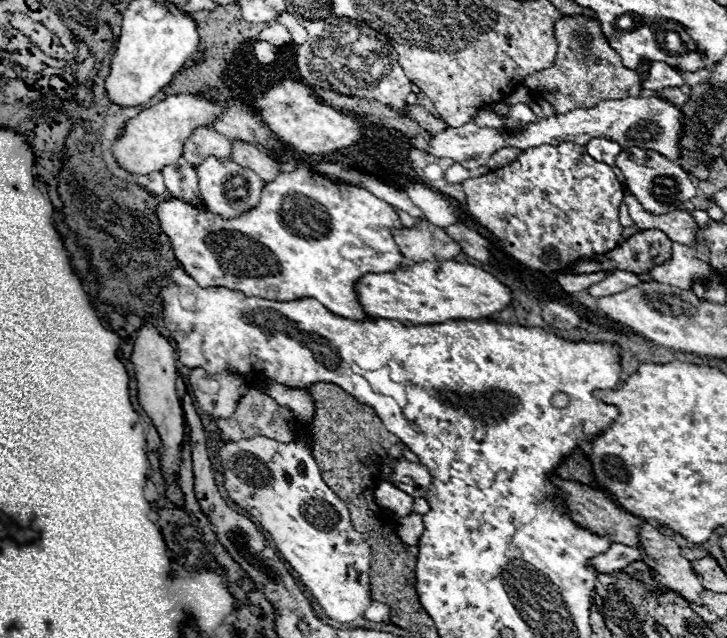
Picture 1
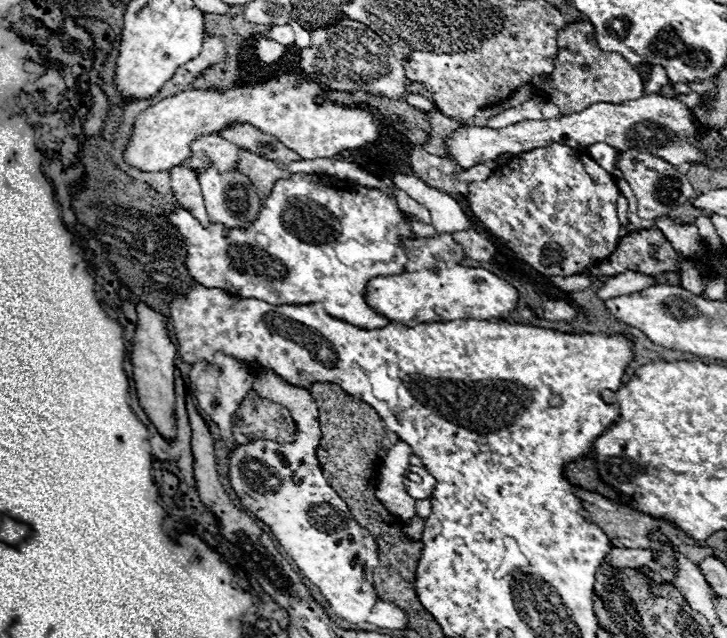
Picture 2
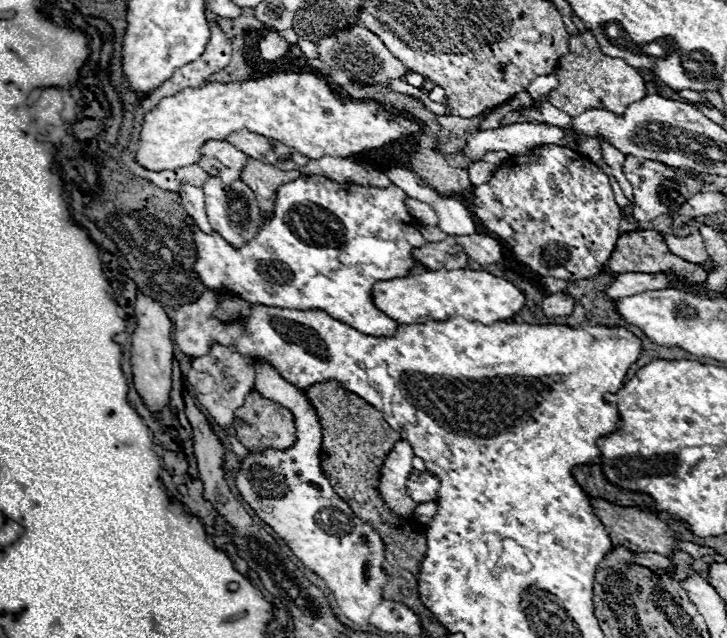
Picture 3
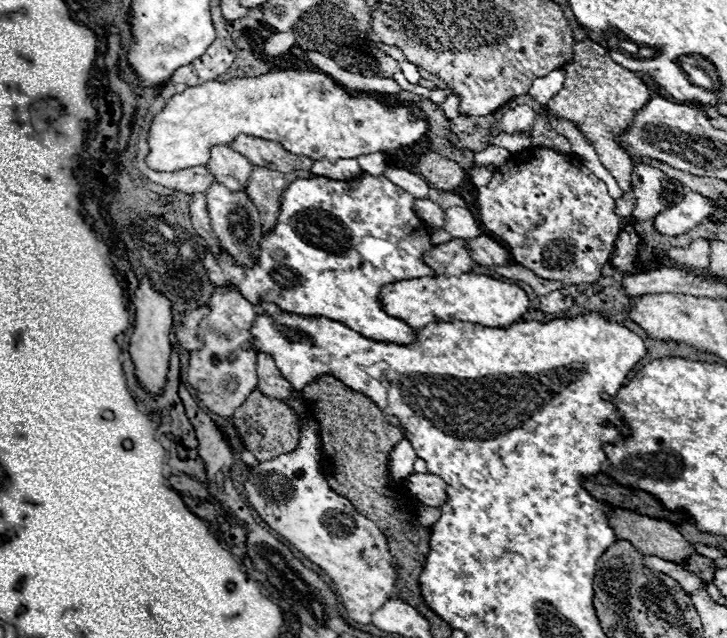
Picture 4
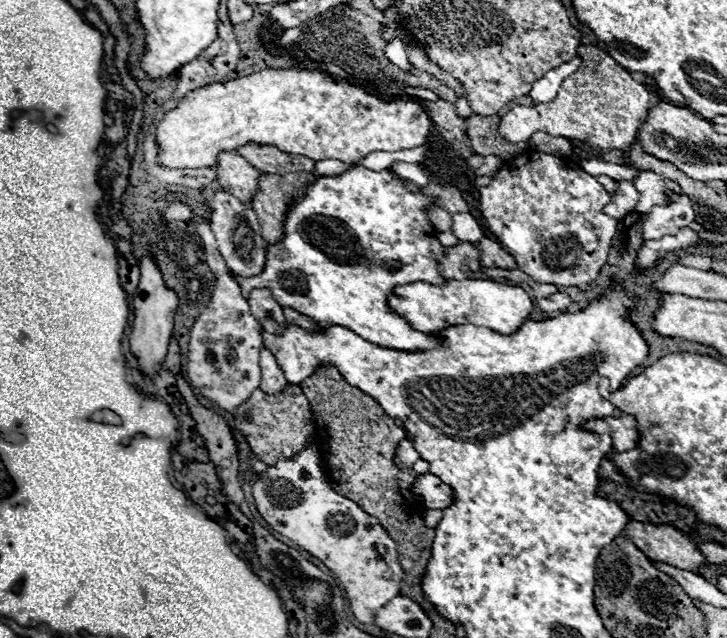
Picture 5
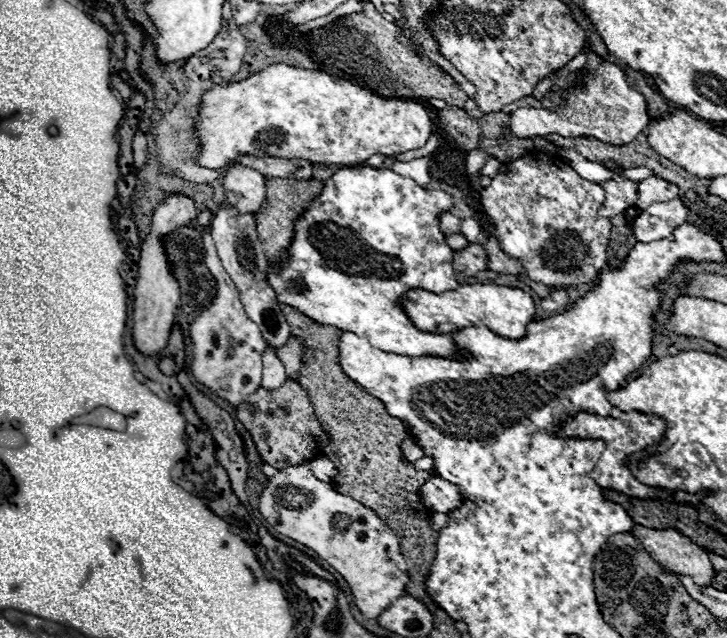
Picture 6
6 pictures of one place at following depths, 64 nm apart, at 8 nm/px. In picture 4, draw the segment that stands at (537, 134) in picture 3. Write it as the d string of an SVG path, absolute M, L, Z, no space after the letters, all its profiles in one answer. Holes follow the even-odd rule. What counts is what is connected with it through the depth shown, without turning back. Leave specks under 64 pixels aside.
M498 132L498 134L492 134L490 142L494 146L500 146L512 154L520 154L522 150L530 148L532 142L530 142L530 132L528 134L508 134L508 132Z

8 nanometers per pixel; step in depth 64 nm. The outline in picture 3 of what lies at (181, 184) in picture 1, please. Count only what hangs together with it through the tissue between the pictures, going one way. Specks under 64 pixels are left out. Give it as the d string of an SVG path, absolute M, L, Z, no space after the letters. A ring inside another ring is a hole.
M182 182L182 188L180 188L180 200L182 200L186 212L196 220L198 228L200 228L202 232L210 234L210 232L212 232L212 226L210 226L208 216L206 216L206 208L204 208L204 192L202 192L202 188Z

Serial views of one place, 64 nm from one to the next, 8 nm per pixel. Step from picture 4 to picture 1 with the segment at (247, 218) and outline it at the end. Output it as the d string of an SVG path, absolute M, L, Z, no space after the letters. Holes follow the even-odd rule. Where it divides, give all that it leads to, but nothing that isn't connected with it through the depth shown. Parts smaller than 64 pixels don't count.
M206 156L206 160L196 166L196 172L198 172L198 180L200 180L198 188L202 192L202 200L204 200L206 208L220 214L222 218L236 218L242 212L254 208L260 200L260 192L264 188L264 182L260 180L260 176L256 172L252 172L250 168L242 168L240 164L236 164L230 158L222 160L216 156Z

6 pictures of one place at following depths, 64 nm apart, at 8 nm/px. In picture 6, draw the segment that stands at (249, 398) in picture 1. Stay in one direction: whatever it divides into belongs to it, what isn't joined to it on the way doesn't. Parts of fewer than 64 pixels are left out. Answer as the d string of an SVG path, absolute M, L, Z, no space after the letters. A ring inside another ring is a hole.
M286 380L282 388L274 392L258 388L248 398L248 402L242 402L236 408L236 418L250 432L262 462L274 468L284 468L290 464L300 464L304 460L310 460L314 458L314 454L318 456L322 448L328 444L328 438L316 420L306 390L294 380Z

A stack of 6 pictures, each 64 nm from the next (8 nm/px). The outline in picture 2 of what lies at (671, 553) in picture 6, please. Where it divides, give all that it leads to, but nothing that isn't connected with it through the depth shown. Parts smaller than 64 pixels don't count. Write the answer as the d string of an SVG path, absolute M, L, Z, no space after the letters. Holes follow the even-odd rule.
M574 486L574 494L582 500L582 510L584 510L584 516L586 520L594 520L594 524L598 524L606 536L610 536L610 542L614 546L624 546L624 548L644 548L644 550L658 550L660 546L656 542L650 542L648 540L648 530L650 528L658 528L658 520L642 514L642 512L636 512L632 508L626 508L610 498L604 498L602 494L596 494L596 492L588 492L580 486Z

